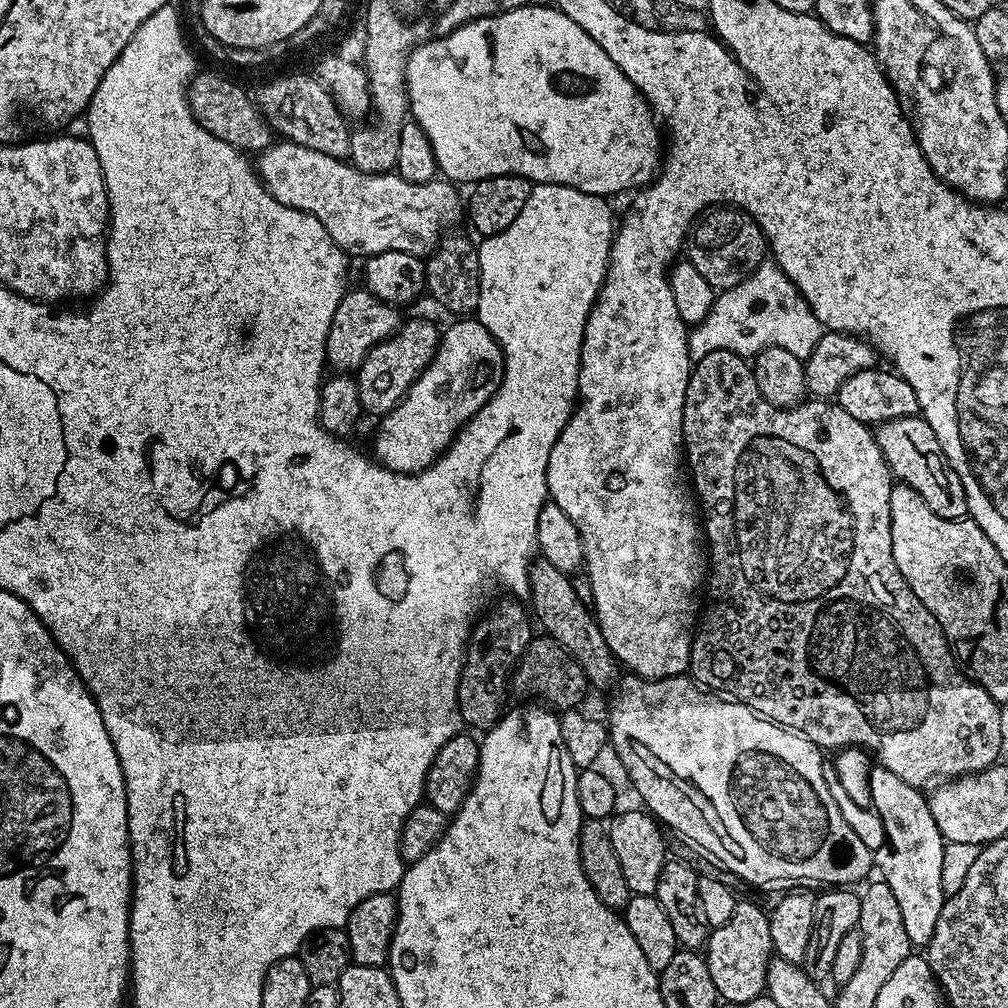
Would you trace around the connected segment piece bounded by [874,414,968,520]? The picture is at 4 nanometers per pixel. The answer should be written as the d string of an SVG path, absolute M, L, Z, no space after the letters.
M917 414L910 418L894 418L885 424L875 425L874 435L878 442L878 450L882 450L884 460L888 464L893 477L899 483L910 486L915 490L922 498L922 502L926 502L926 506L930 506L930 510L934 510L934 514L938 514L938 518L962 520L968 516L966 490L962 486L956 471L948 464L946 454L938 442L938 434L934 434L934 430L930 430L930 422L926 422L923 415Z

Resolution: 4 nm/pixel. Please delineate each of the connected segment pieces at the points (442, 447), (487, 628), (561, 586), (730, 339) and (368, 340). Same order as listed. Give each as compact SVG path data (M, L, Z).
M475 318L453 320L456 321L448 329L445 327L441 331L440 344L436 347L434 358L428 363L426 370L422 370L422 374L400 399L400 403L379 421L380 429L376 432L376 441L373 442L371 451L375 459L392 472L415 474L429 468L452 445L457 432L468 423L468 420L474 418L474 414L482 410L486 402L490 402L504 376L504 355L490 330L486 330L486 326L482 326L482 322Z
M516 598L504 599L508 600L502 601L493 610L492 616L486 617L484 621L481 619L473 627L464 653L464 665L458 669L456 710L459 719L479 730L487 730L500 721L506 708L504 688L506 692L516 663L534 639L534 624L525 605L523 608L521 601Z
M539 558L533 559L532 568L528 572L527 595L532 596L530 612L535 623L539 627L540 624L544 627L541 628L543 635L561 644L576 659L593 689L608 687L611 689L618 680L618 675L616 676L618 661L610 646L606 646L606 638L602 638L600 623L595 620L593 609L584 605L574 594L571 575L550 566L550 562Z
M774 262L758 266L738 286L723 289L713 299L712 309L701 324L688 334L688 352L693 361L701 360L714 350L730 350L745 358L755 357L763 348L790 350L790 354L806 358L818 346L822 325L810 310L802 294L786 278Z
M357 286L353 292L352 289L345 291L342 302L338 302L338 310L334 310L334 318L330 322L330 330L326 338L324 358L327 367L340 374L348 374L359 369L360 363L364 361L366 354L370 354L370 350L374 345L382 343L383 340L388 339L388 337L400 330L402 323L400 312L401 309L397 305L382 302L377 296L370 294L367 288L363 286Z

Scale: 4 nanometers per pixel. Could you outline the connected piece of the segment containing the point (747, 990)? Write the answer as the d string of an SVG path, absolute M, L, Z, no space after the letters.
M740 898L730 919L708 933L708 942L702 955L708 963L710 978L714 978L717 997L723 1003L725 1000L728 1006L750 1002L765 995L766 970L768 963L774 959L768 917L769 913L756 905L755 899Z

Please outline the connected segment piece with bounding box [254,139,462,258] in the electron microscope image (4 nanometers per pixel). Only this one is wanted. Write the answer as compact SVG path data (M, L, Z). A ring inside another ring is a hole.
M286 139L269 144L259 153L254 167L264 188L275 200L282 202L282 206L297 208L318 218L318 222L326 226L332 241L344 253L352 255L353 252L359 258L367 258L386 250L398 250L411 256L423 257L439 244L440 237L451 229L448 228L451 224L462 220L462 196L456 193L459 192L457 185L443 178L415 184L404 181L400 175L392 172L370 174L358 170L347 159L322 154L322 150L310 150Z

